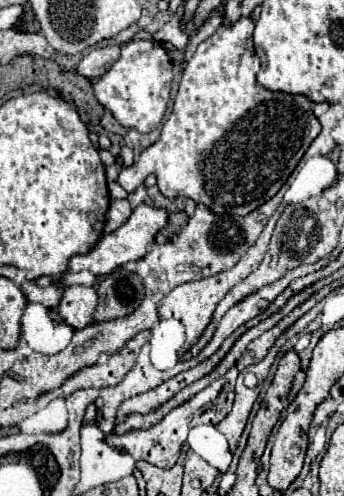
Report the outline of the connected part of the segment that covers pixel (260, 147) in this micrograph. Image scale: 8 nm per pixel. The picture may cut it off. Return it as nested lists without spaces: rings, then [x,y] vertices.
[[[241,17],[231,27],[219,27],[197,47],[195,55],[183,71],[173,111],[163,123],[159,141],[147,147],[135,165],[124,167],[119,173],[117,183],[127,193],[133,193],[149,173],[155,173],[159,191],[165,197],[187,197],[195,203],[207,205],[219,215],[243,217],[269,201],[283,187],[283,183],[301,161],[303,153],[319,135],[321,123],[313,115],[313,107],[307,97],[279,91],[273,93],[257,81],[259,57],[255,55],[251,39],[253,29],[255,23],[251,17]]]

